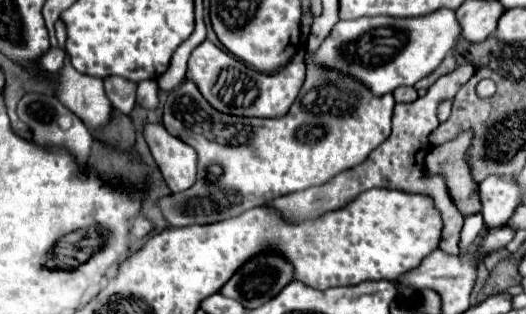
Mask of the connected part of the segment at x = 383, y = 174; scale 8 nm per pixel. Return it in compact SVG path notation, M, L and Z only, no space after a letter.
M461 65L455 71L451 71L449 75L443 75L441 79L437 79L437 83L433 83L427 91L425 97L419 97L413 103L399 103L393 109L393 133L389 135L387 141L383 141L361 165L347 169L343 173L339 173L337 177L333 177L329 183L319 185L319 187L311 187L299 193L289 193L287 197L275 199L275 201L267 201L265 207L273 207L281 213L281 217L289 223L301 223L307 219L317 219L329 211L337 211L341 207L345 207L347 203L351 203L359 193L369 191L373 187L381 187L381 189L395 189L395 191L403 191L403 193L419 193L419 195L427 195L431 197L431 201L435 203L435 207L441 213L443 219L443 233L441 233L441 241L439 241L439 249L451 255L459 255L459 231L463 227L463 215L457 211L455 205L451 205L453 201L449 199L447 187L443 177L427 177L425 175L425 155L429 151L429 133L439 125L437 119L437 109L443 101L453 99L455 93L471 79L471 75L475 73L473 65Z

